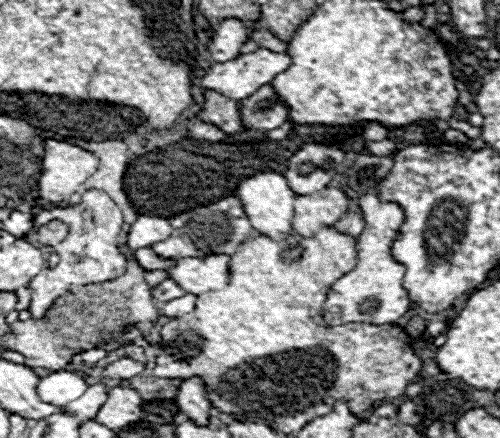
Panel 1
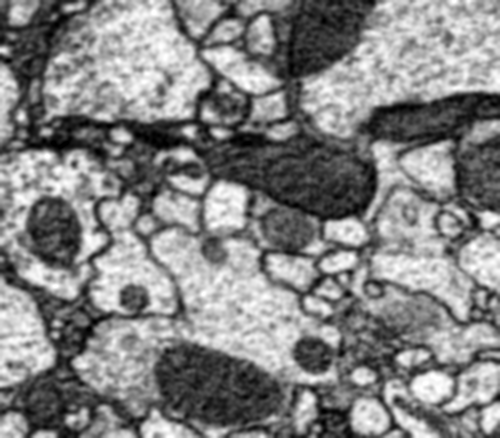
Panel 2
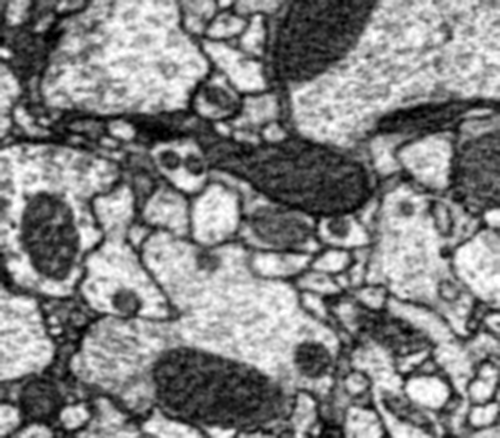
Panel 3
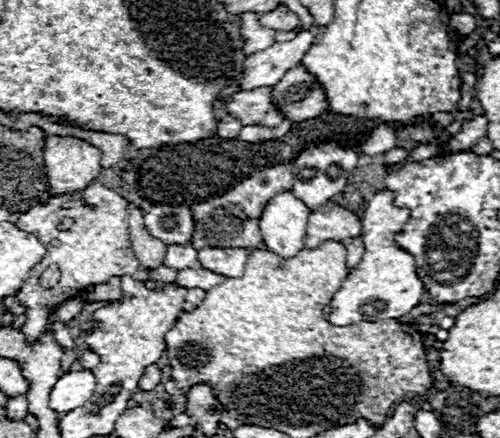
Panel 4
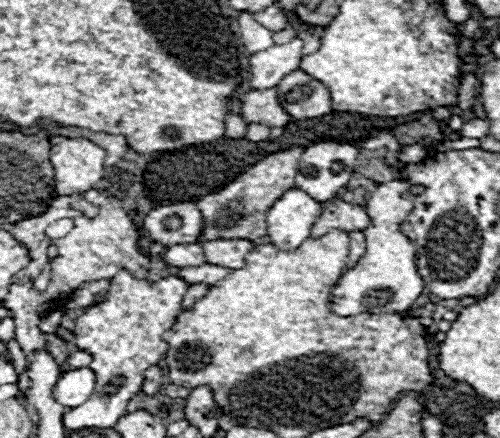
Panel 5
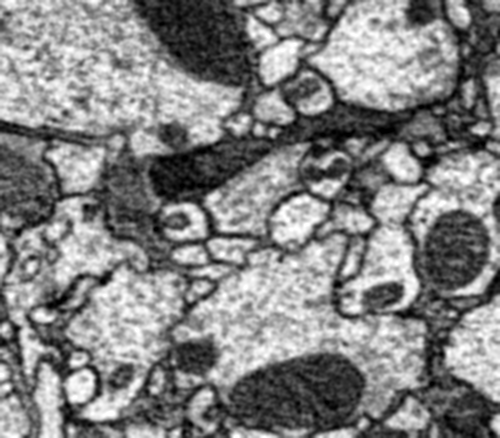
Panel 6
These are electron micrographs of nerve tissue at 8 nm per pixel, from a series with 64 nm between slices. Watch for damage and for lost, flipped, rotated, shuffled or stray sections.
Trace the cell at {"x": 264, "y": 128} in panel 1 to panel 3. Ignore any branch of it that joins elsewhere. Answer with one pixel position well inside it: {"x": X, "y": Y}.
{"x": 216, "y": 100}

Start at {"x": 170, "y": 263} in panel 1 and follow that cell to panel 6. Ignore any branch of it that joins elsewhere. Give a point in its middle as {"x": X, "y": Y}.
{"x": 191, "y": 255}

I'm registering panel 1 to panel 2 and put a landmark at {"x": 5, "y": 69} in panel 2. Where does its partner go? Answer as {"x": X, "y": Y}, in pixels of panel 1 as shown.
{"x": 494, "y": 74}

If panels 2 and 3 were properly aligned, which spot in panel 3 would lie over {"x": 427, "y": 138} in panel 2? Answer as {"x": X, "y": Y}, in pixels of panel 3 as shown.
{"x": 426, "y": 132}

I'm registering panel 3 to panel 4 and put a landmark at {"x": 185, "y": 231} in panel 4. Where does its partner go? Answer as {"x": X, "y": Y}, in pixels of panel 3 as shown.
{"x": 317, "y": 234}

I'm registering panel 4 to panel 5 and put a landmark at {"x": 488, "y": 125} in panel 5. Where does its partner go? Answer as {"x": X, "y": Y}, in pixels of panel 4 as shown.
{"x": 487, "y": 128}

